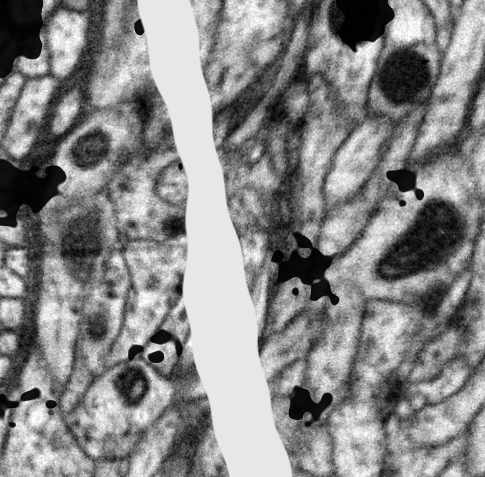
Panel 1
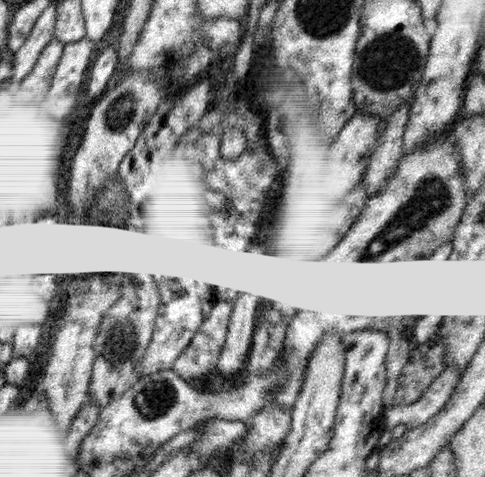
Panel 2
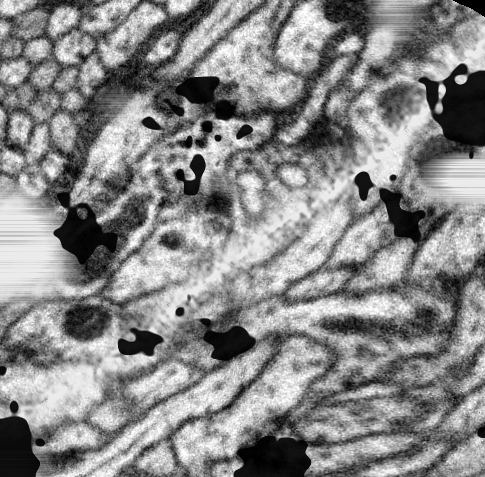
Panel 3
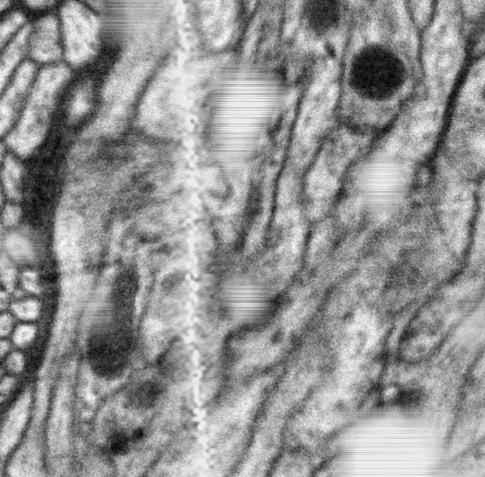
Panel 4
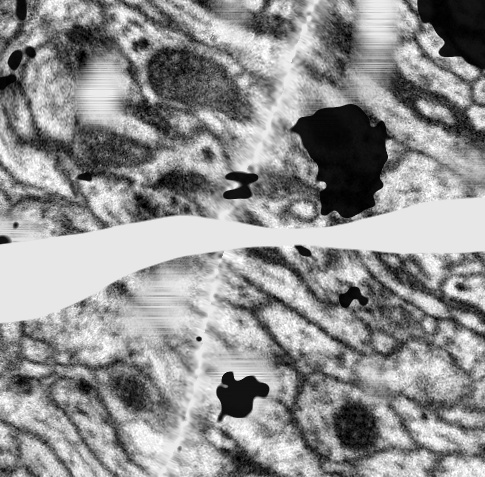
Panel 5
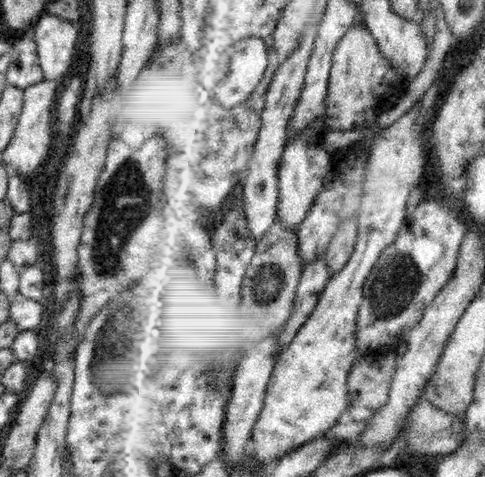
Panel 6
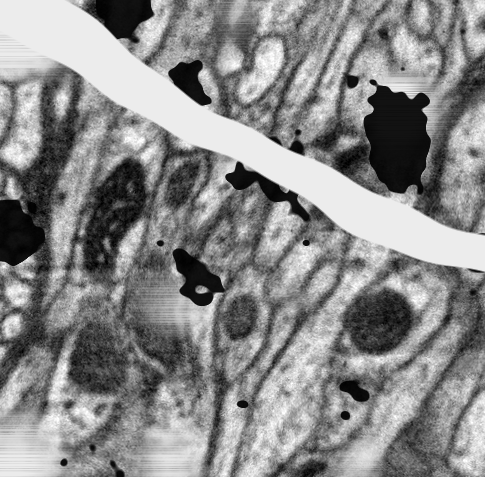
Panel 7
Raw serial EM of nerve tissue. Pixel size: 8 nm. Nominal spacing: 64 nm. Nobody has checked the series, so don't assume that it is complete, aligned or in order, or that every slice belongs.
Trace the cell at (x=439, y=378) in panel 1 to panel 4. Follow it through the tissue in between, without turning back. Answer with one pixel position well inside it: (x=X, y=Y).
(x=434, y=388)

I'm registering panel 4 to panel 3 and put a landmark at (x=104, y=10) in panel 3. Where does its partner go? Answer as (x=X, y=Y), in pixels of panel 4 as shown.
(x=3, y=106)

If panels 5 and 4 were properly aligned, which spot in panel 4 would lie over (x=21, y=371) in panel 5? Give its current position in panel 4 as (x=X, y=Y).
(x=395, y=409)

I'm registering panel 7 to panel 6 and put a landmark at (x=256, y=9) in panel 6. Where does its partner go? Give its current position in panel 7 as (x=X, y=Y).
(x=280, y=7)

